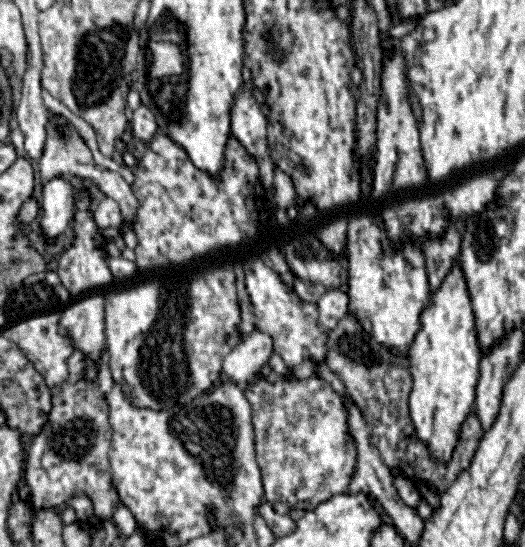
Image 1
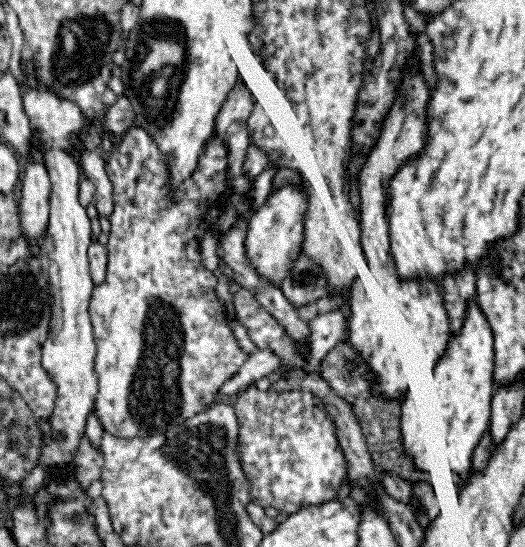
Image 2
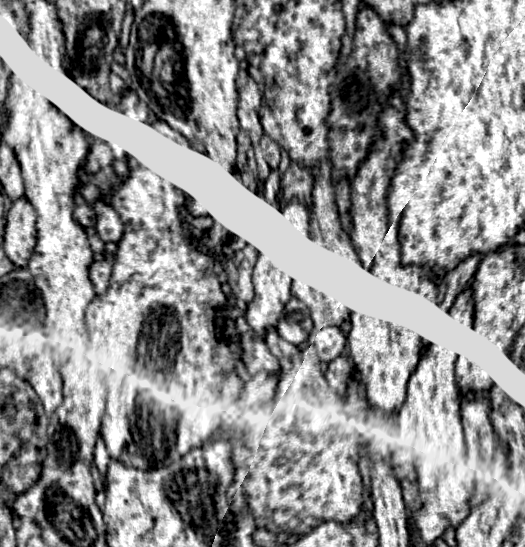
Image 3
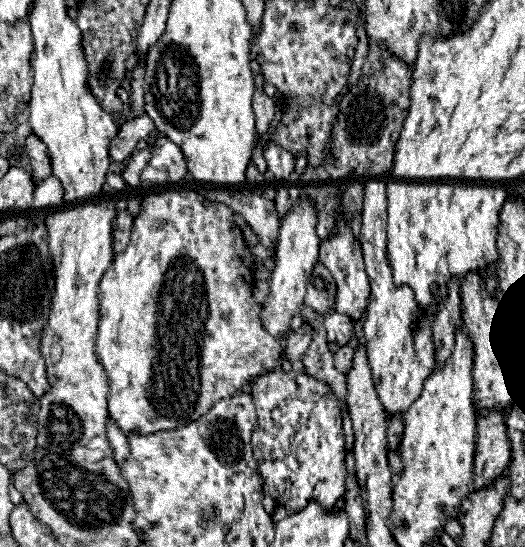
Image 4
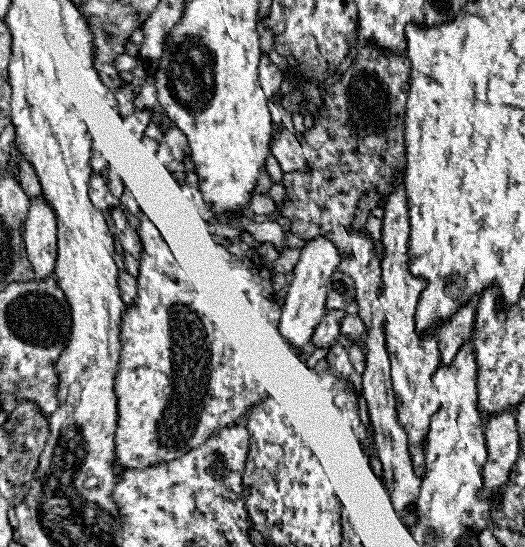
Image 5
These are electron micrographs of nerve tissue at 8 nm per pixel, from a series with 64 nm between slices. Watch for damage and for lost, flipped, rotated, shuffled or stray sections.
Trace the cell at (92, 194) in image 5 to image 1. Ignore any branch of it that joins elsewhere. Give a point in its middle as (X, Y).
(108, 215)

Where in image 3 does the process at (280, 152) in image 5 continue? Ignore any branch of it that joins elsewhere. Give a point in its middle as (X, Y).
(271, 151)

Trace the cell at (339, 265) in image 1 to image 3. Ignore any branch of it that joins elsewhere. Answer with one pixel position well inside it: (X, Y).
(296, 325)

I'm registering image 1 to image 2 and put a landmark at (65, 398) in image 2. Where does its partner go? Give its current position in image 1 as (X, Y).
(79, 369)

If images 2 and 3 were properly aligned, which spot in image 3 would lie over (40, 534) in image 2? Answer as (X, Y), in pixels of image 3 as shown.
(48, 537)

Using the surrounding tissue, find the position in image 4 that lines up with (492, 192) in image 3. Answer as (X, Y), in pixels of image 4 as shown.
(446, 194)

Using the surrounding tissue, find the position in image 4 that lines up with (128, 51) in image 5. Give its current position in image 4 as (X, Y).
(122, 70)

